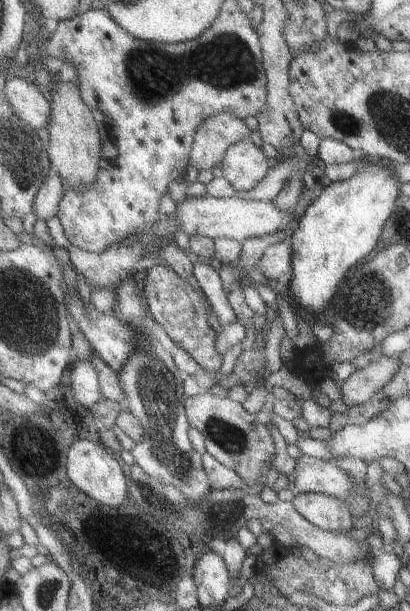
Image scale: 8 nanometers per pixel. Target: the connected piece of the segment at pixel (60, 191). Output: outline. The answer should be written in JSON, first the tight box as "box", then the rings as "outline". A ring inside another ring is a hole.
{"box":[34,172,67,220],"outline":[[[52,172],[35,200],[34,213],[37,214],[38,219],[50,220],[54,216],[59,216],[61,202],[64,200],[67,189],[60,174]]]}

